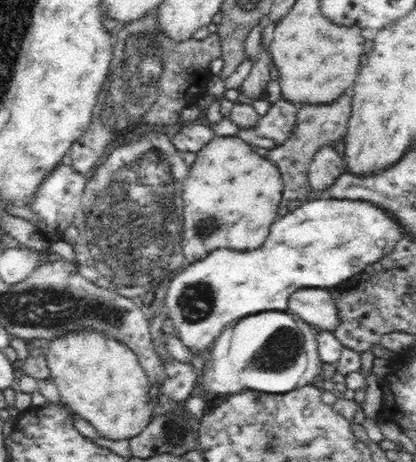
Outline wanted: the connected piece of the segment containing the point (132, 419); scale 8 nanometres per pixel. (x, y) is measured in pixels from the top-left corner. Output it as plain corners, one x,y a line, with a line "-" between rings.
82,332
56,339
46,348
50,379
58,387
62,402
90,422
99,436
130,441
148,426
154,410
150,401
152,380
123,343
102,333

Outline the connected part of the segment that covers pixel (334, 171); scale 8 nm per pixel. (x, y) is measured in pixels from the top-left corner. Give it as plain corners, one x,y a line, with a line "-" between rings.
324,144
313,154
307,175
312,190
324,192
338,177
344,174
343,158
332,147
332,144

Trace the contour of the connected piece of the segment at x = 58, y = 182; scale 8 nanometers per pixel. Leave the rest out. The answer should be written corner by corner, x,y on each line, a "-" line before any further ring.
59,163
52,174
46,174
44,182
38,186
36,190
34,204
30,209
38,215
40,222
34,224
51,243
63,240
66,229
73,225
77,213
82,206
82,198
86,186
84,174
80,174
78,170
74,170
71,166

